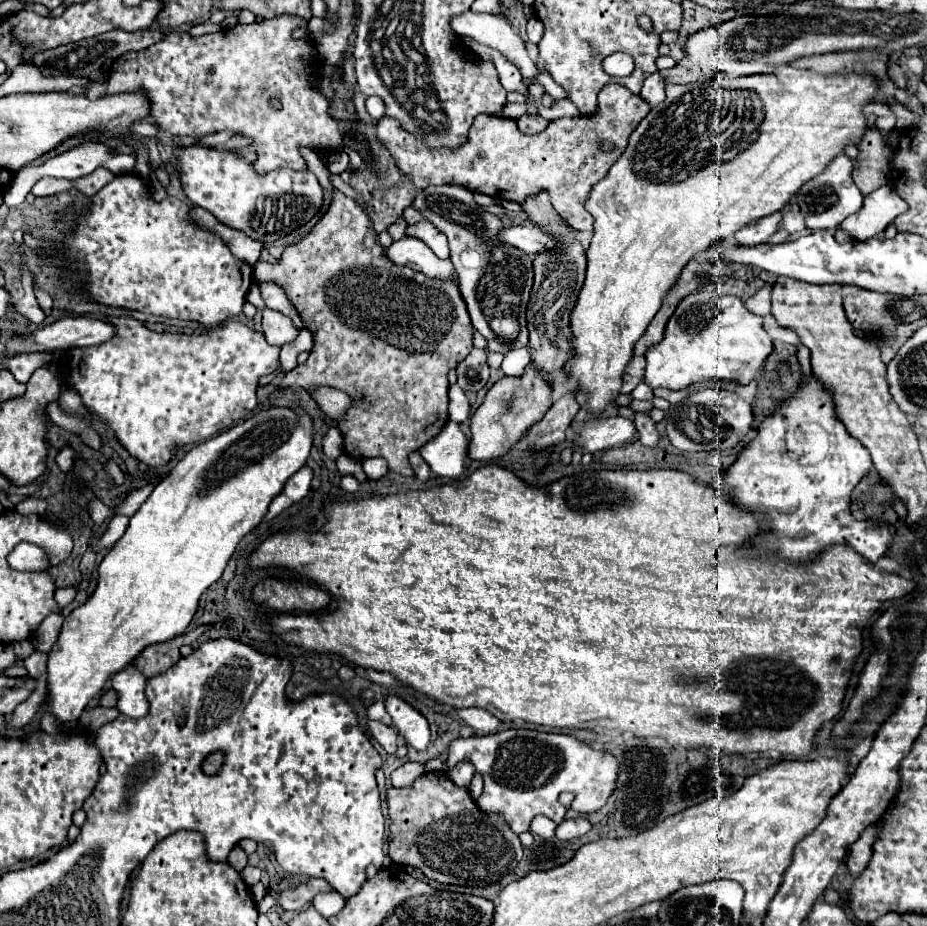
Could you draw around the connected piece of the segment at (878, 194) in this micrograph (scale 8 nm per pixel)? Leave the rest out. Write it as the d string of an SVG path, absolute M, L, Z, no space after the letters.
M883 185L883 189L875 189L875 193L869 193L863 201L863 207L857 213L849 215L839 229L855 241L867 241L883 233L887 225L905 211L907 201L899 197L897 189L891 185Z

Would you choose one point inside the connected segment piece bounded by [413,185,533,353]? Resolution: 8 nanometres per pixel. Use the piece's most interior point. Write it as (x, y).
(495, 280)

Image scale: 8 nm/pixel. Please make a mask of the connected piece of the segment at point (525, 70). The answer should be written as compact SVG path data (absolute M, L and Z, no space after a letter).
M471 11L467 13L463 13L463 15L459 15L451 21L451 27L453 27L453 31L457 33L457 35L463 35L463 37L469 37L469 39L473 39L473 41L477 41L477 43L481 43L481 45L487 45L487 47L491 47L491 49L497 49L497 51L501 51L511 63L515 63L517 67L519 67L519 71L521 71L521 75L523 77L535 77L539 71L537 71L537 65L531 61L531 57L527 55L527 49L525 49L525 43L523 43L523 39L515 33L515 29L513 29L513 25L503 17L503 15L493 15L493 13L479 13L479 15L475 15Z

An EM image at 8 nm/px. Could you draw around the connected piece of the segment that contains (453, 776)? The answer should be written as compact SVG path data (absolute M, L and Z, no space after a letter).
M459 763L457 767L453 767L449 773L449 779L459 785L459 787L469 787L471 785L471 779L475 775L475 769L471 763Z

